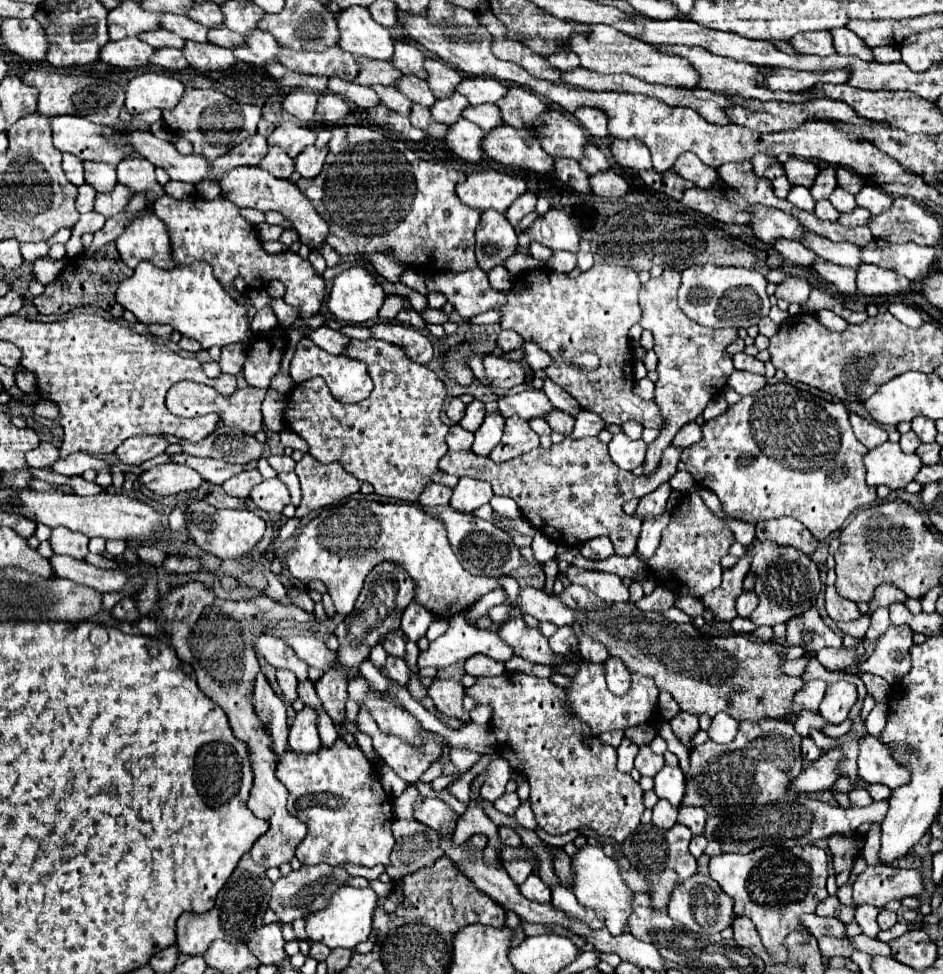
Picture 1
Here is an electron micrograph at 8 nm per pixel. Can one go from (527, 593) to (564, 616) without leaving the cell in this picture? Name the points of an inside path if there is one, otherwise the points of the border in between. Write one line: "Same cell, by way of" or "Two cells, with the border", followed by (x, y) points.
Same cell, by way of (550, 607)

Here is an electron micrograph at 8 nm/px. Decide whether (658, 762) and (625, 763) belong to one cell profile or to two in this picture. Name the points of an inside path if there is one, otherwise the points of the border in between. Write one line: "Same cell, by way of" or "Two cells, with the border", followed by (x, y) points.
Two cells, with the border (634, 768), (635, 757), (638, 755), (639, 748)

